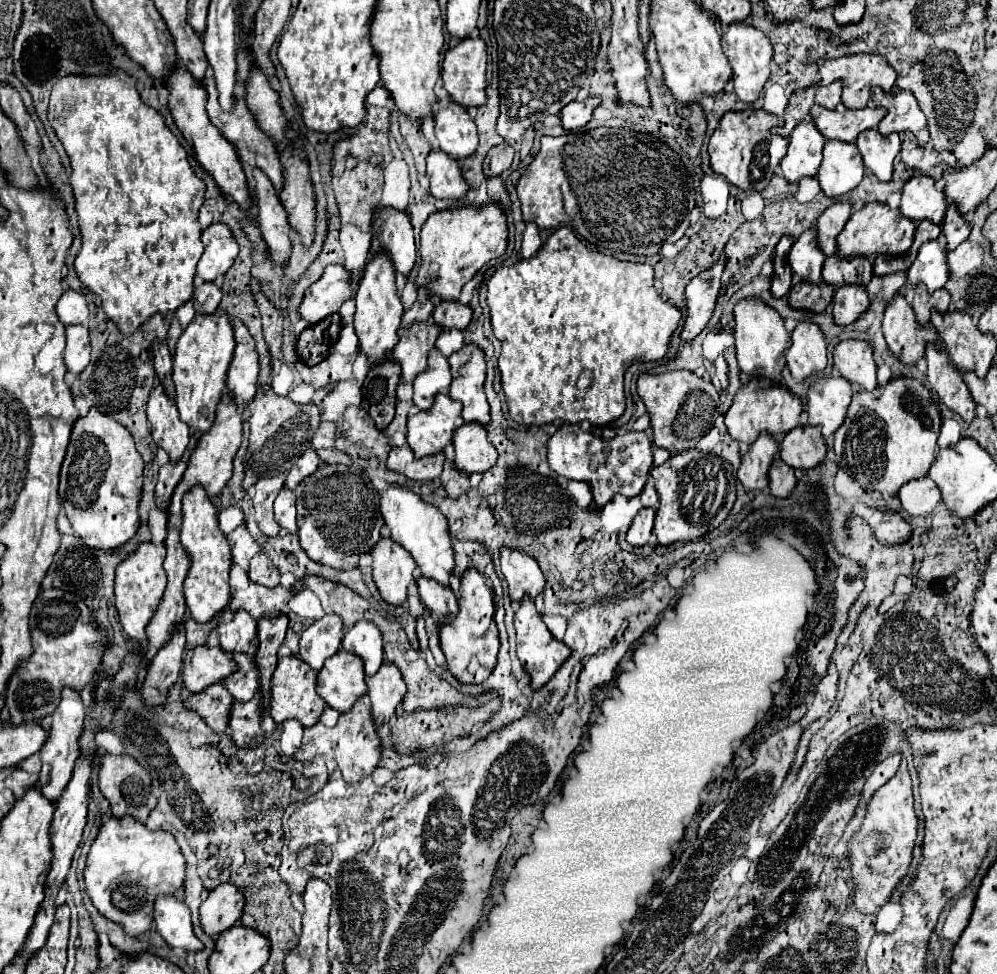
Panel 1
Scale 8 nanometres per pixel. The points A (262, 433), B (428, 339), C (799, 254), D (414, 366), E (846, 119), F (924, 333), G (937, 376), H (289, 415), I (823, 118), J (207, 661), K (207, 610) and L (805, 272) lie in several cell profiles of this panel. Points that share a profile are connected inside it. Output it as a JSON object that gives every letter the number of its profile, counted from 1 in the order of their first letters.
{"A":1,"B":2,"C":3,"D":2,"E":4,"F":5,"G":6,"H":1,"I":4,"J":7,"K":8,"L":3}

